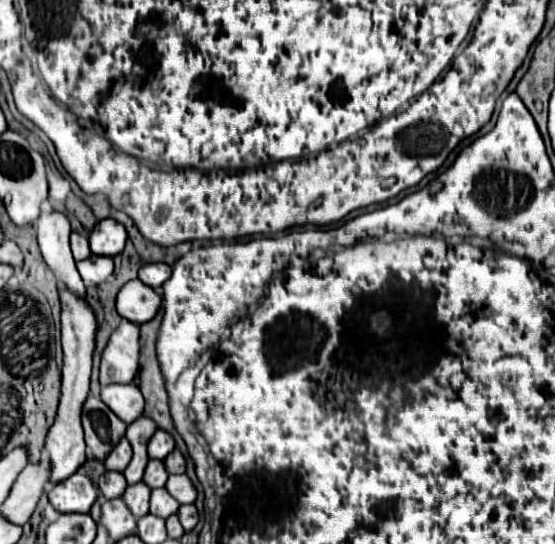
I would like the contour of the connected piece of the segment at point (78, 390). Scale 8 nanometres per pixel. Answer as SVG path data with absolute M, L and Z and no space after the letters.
M60 287L60 301L62 301L62 349L64 349L64 369L62 369L62 397L58 405L58 413L54 425L48 429L44 439L44 449L48 451L50 461L50 483L56 485L70 475L74 475L84 463L84 433L80 427L80 411L82 403L88 395L90 371L92 371L92 353L94 353L94 333L96 333L96 319L94 311L86 305L86 301L76 299L70 291Z

